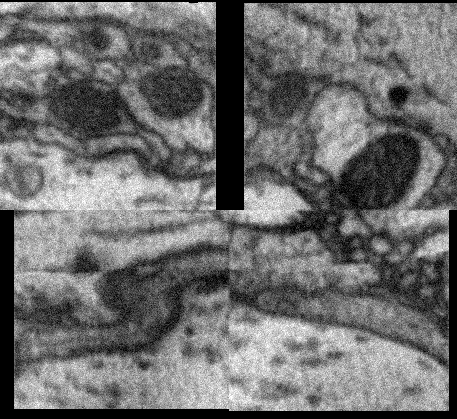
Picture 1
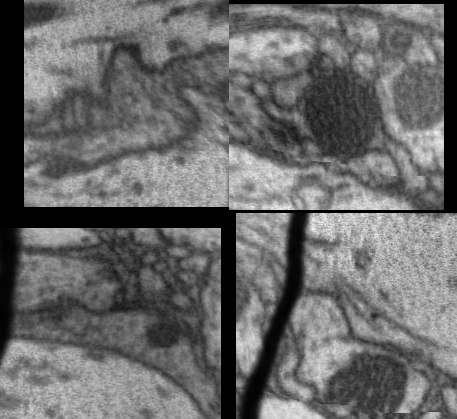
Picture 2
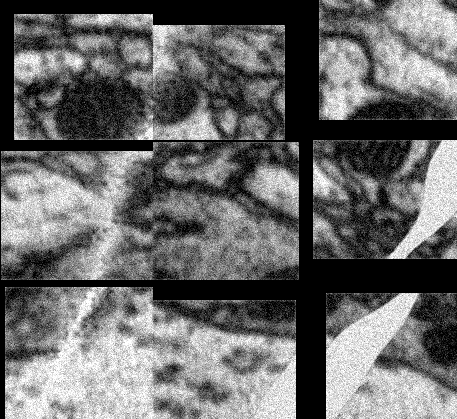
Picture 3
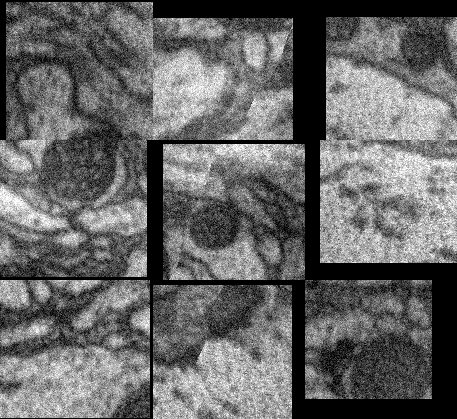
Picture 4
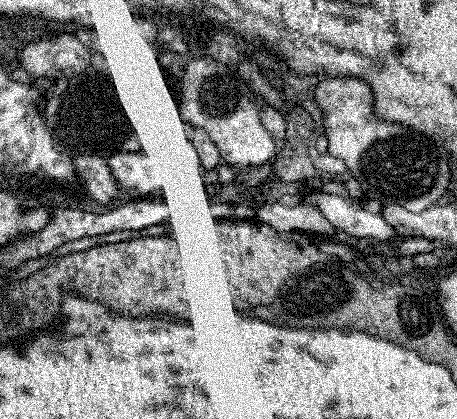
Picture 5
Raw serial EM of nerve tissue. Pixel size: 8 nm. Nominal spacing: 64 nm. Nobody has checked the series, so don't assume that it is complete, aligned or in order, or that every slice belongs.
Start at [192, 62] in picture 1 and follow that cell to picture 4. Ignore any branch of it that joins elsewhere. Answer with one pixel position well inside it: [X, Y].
[248, 203]

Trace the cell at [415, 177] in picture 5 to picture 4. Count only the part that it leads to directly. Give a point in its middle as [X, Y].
[79, 164]

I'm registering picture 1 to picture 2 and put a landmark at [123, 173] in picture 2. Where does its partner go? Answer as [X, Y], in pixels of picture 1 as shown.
[94, 368]

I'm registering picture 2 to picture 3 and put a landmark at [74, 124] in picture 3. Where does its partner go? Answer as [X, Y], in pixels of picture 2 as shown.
[320, 122]

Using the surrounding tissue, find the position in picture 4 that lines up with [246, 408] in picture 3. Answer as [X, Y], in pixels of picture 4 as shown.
[455, 229]

